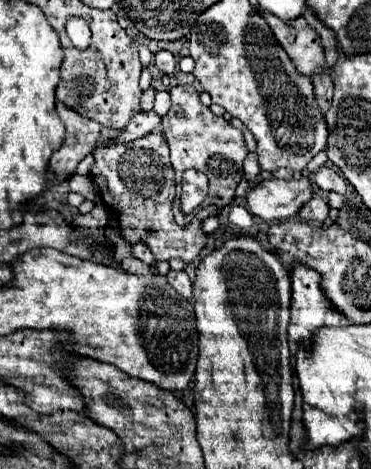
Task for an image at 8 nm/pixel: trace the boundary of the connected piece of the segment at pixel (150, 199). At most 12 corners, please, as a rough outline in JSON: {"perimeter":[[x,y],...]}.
{"perimeter":[[162,130],[100,144],[90,170],[124,240],[156,260],[206,246],[200,210],[172,216],[174,170]]}

